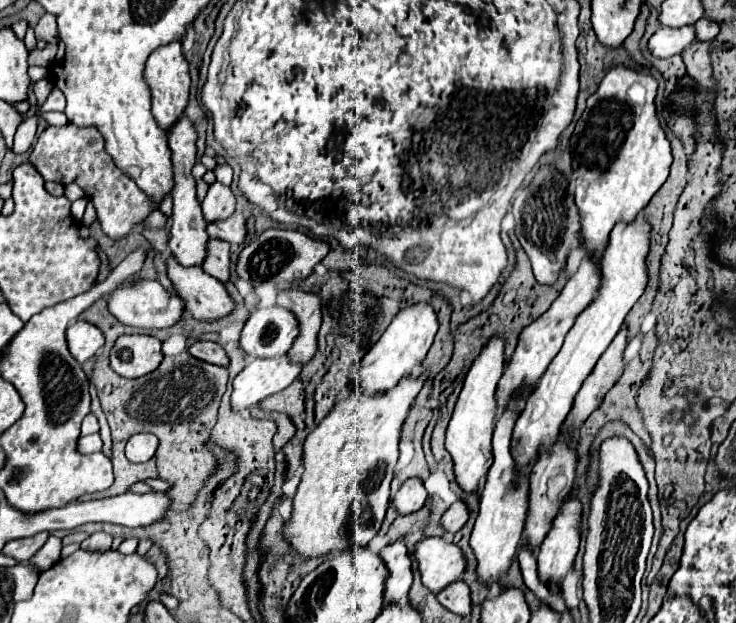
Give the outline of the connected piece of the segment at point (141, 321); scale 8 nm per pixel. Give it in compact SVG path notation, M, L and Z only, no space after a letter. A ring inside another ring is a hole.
M136 280L136 282L124 282L118 286L118 290L112 294L112 300L108 304L110 314L126 324L136 328L148 328L148 330L162 330L174 326L186 312L186 304L180 296L170 294L162 288L158 280Z

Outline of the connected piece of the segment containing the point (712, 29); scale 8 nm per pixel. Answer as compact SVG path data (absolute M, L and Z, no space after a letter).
M702 18L694 26L696 26L696 40L712 40L720 32L720 26L710 18Z

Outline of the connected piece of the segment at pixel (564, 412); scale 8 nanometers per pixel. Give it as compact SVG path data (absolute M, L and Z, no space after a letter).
M636 218L630 224L618 222L614 230L610 232L610 244L602 256L604 278L602 278L600 294L578 316L570 332L566 334L564 346L550 362L536 390L526 400L526 408L514 426L512 444L518 444L514 448L514 460L518 468L530 466L532 460L538 458L538 448L542 444L550 444L550 440L558 436L560 424L566 420L574 404L574 396L578 394L578 388L582 386L586 376L592 372L594 364L598 362L602 352L608 348L612 338L618 334L618 328L624 324L624 318L630 312L630 308L644 294L644 288L648 284L646 258L650 252L650 230L652 226L644 218Z

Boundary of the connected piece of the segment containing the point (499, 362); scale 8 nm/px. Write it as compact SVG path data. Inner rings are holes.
M502 334L492 336L484 344L482 352L478 354L478 358L474 360L474 364L470 366L470 370L464 378L464 386L462 386L458 404L456 404L452 420L448 424L446 450L450 452L452 460L454 460L456 480L464 492L476 492L480 488L480 480L486 476L486 472L490 470L490 464L492 464L492 432L494 432L494 418L496 418L496 410L498 410L496 388L498 388L498 380L506 368L504 348L506 348L506 338Z

